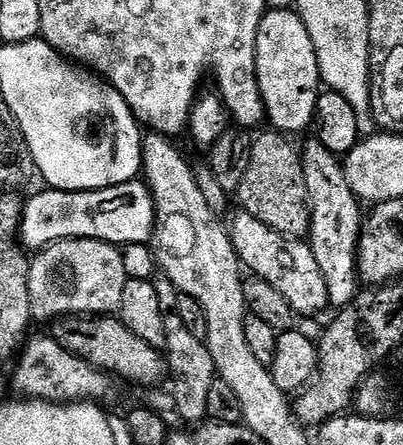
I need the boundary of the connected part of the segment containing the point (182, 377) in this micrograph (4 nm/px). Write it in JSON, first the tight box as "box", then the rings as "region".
{"box":[153,275,218,427],"region":[[[161,275],[153,278],[156,299],[160,299],[160,311],[166,328],[166,348],[164,356],[168,366],[168,386],[170,393],[174,396],[174,409],[182,421],[187,421],[190,427],[197,427],[207,420],[208,391],[218,376],[216,363],[212,363],[212,351],[208,351],[205,341],[196,339],[192,331],[180,323],[180,315],[176,315],[176,299],[178,289],[167,277]]]}

